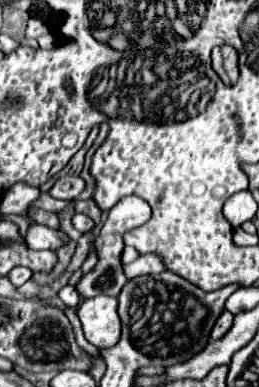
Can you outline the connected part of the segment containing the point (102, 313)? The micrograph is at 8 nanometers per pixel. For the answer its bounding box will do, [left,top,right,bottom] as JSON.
[78,296,120,348]

